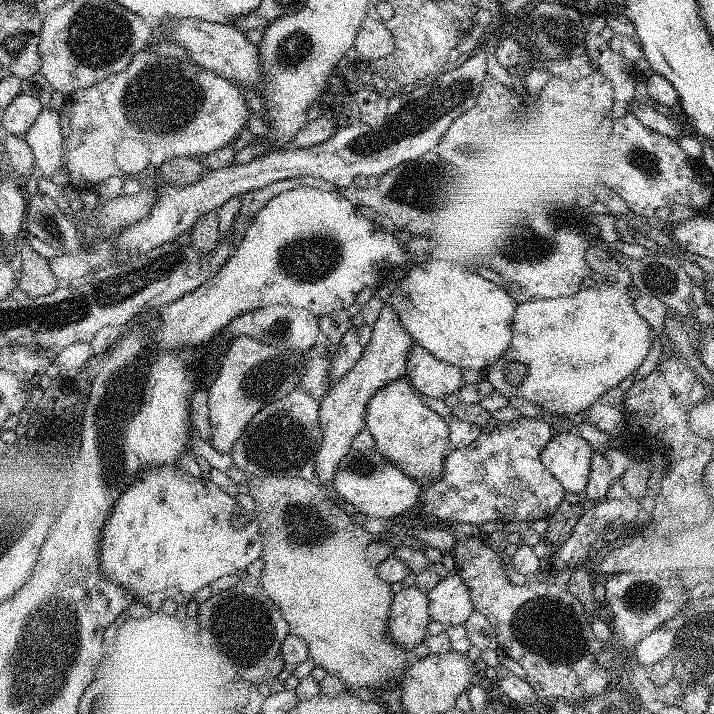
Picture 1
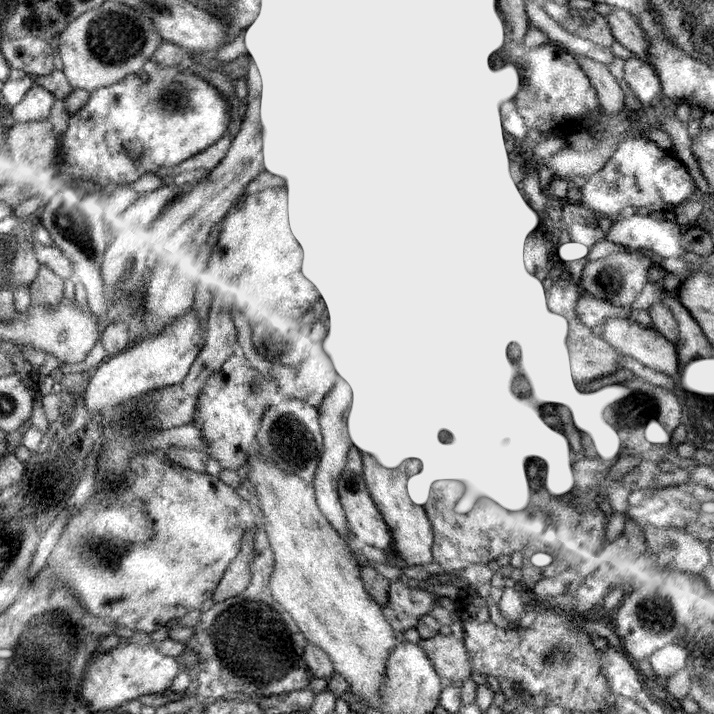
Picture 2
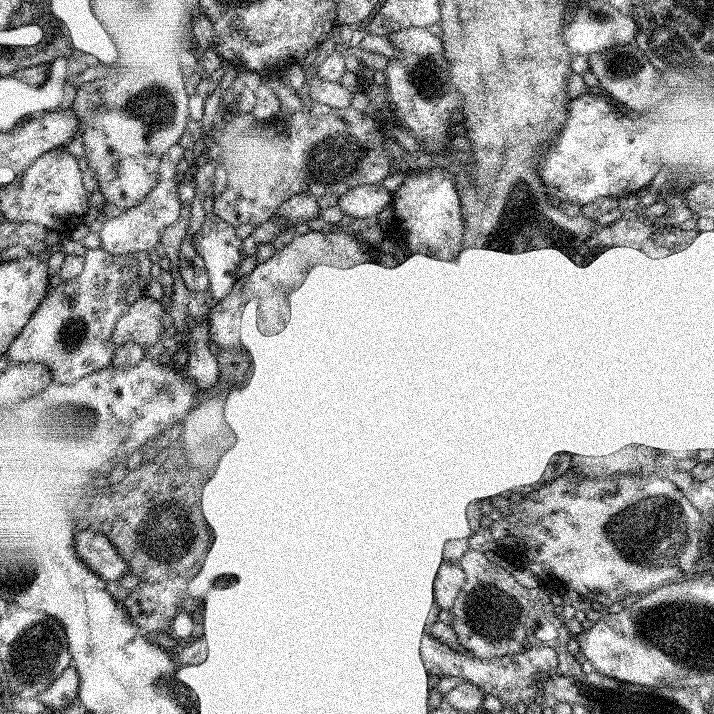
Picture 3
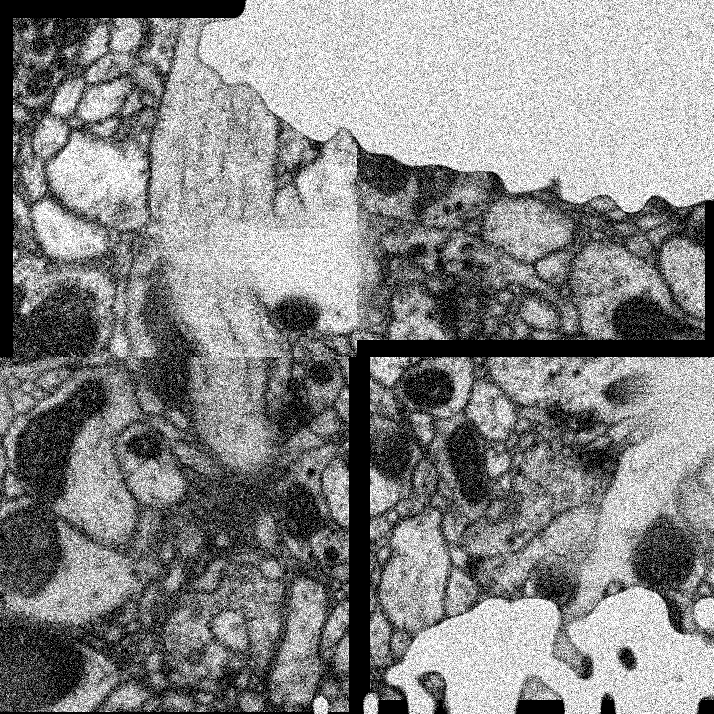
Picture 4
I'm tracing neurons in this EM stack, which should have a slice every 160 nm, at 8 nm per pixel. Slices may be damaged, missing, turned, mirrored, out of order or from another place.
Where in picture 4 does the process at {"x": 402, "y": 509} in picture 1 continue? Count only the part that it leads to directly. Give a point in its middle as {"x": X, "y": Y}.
{"x": 380, "y": 470}

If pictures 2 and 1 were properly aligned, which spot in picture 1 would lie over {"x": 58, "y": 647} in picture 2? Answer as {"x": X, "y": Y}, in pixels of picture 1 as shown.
{"x": 61, "y": 628}

